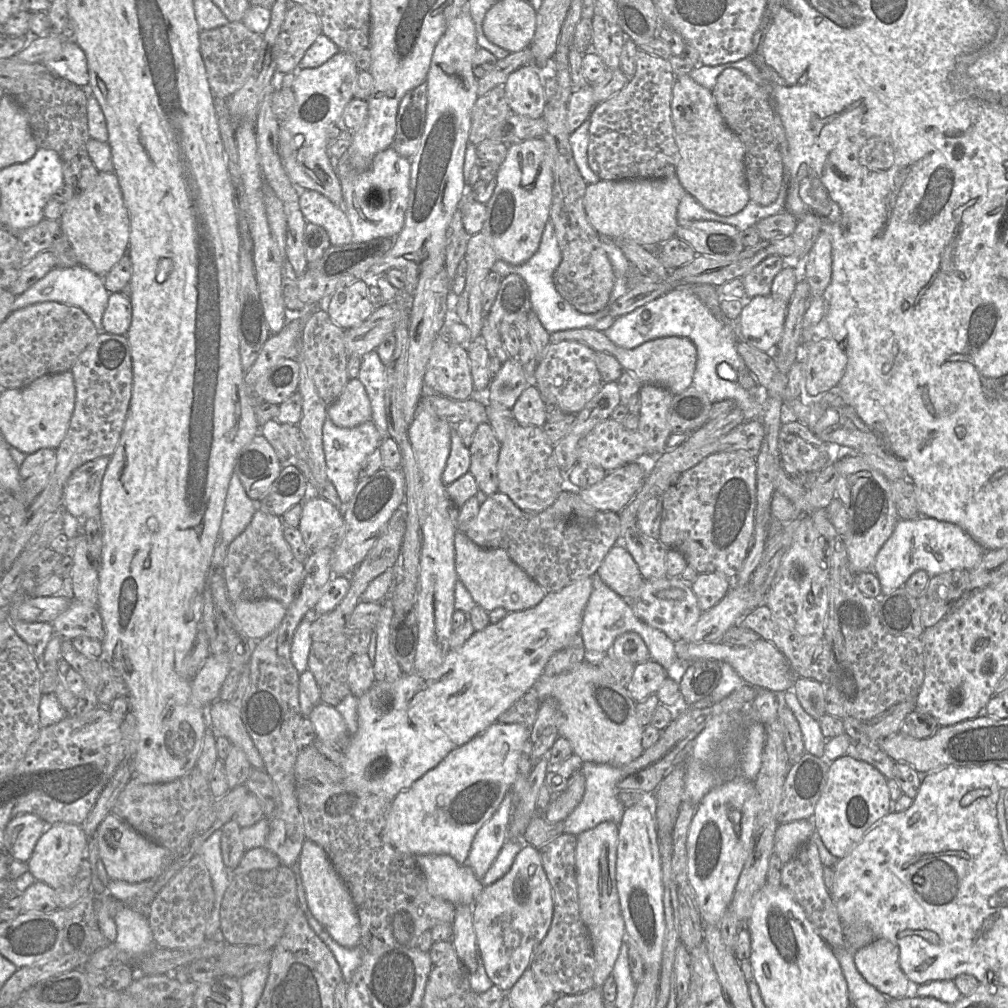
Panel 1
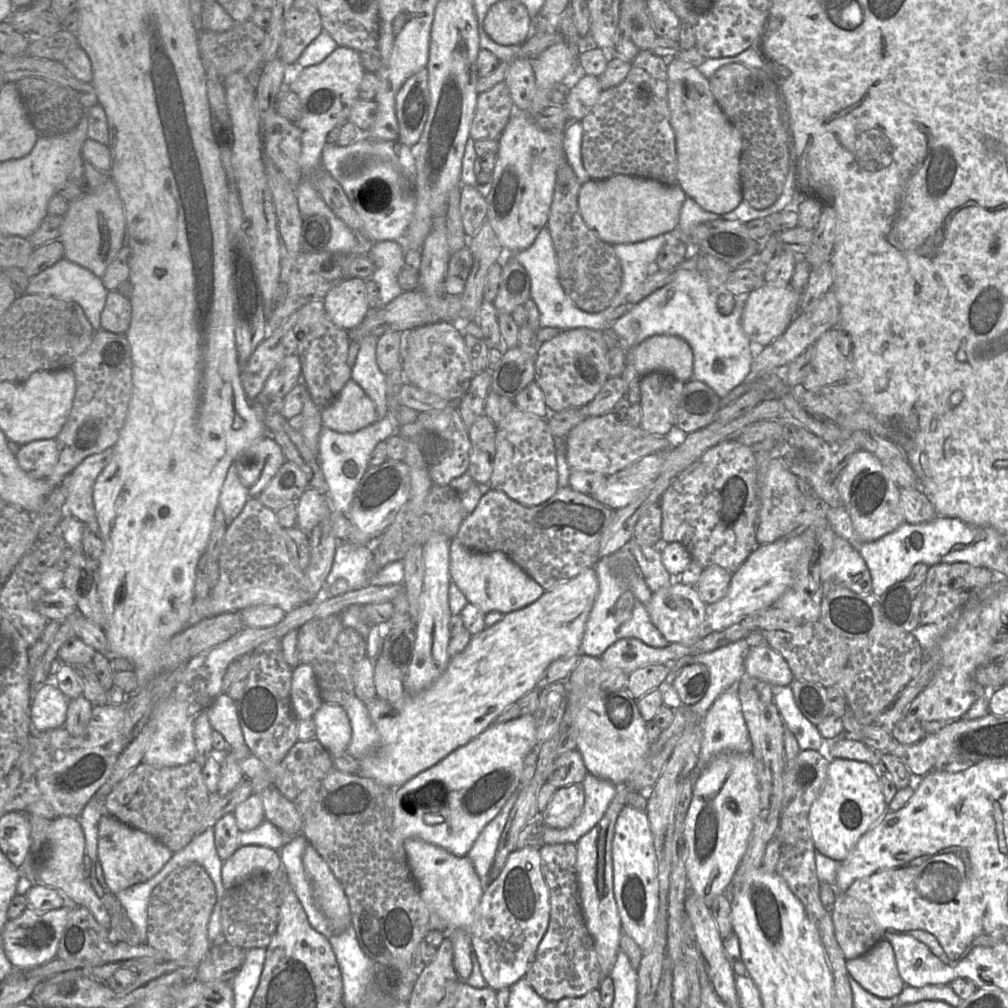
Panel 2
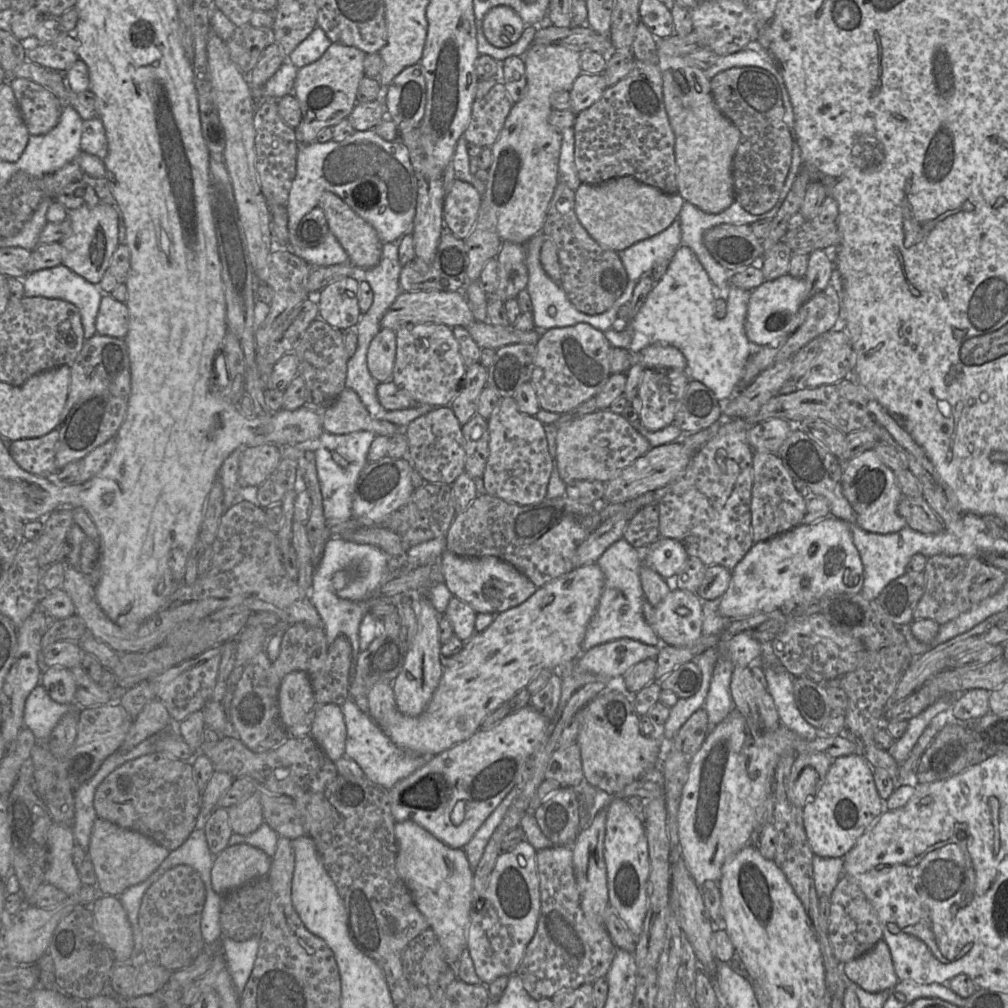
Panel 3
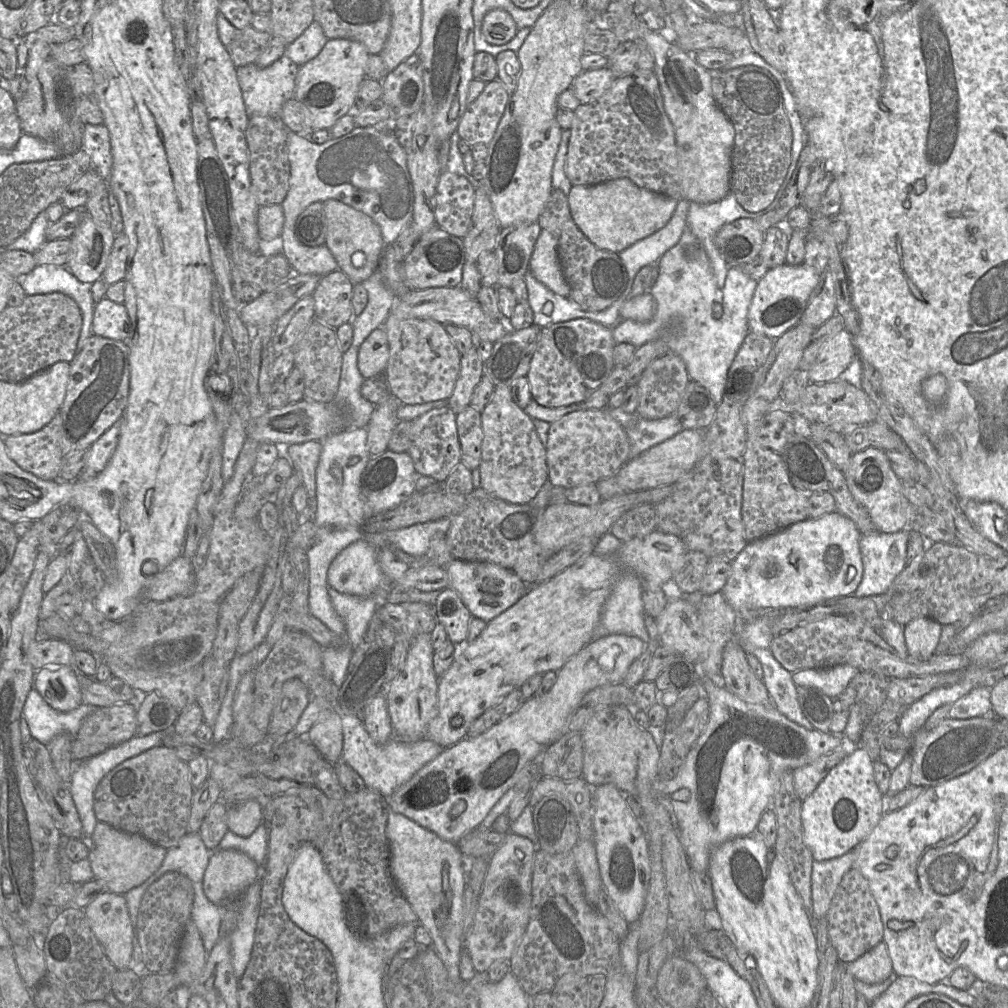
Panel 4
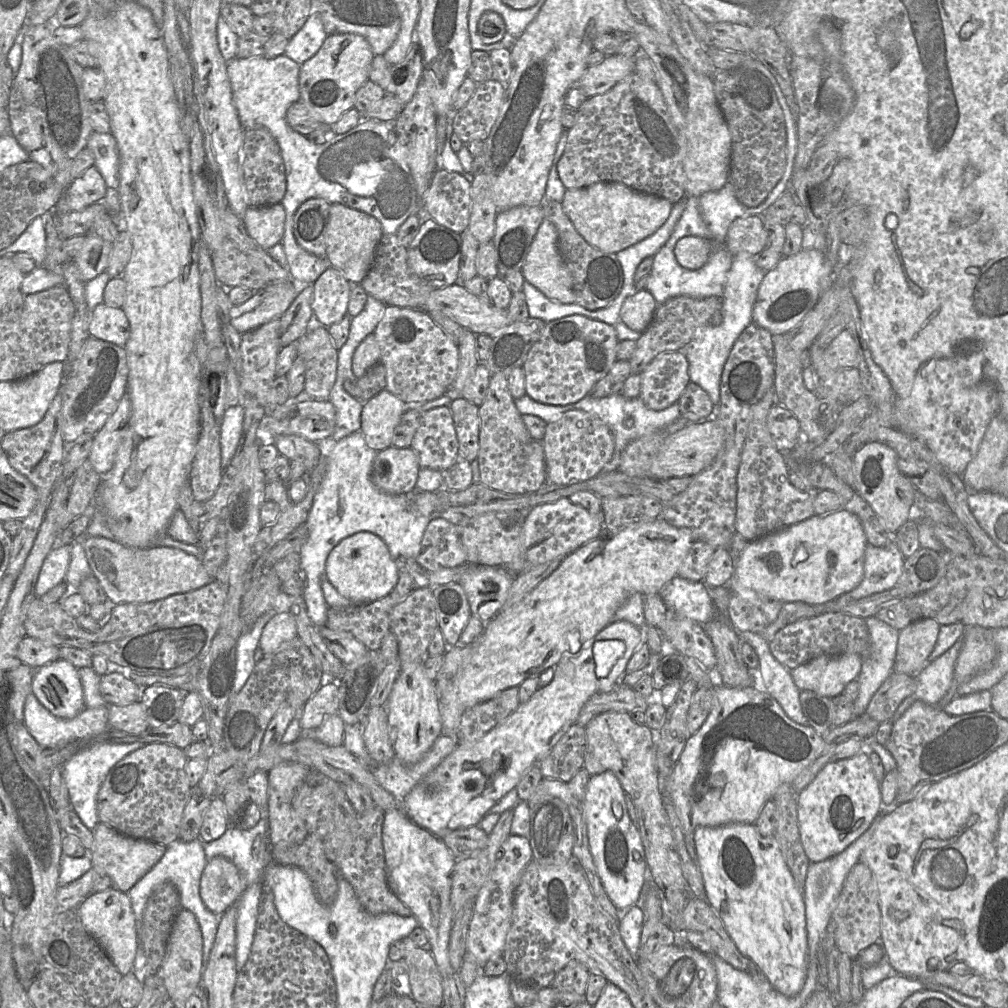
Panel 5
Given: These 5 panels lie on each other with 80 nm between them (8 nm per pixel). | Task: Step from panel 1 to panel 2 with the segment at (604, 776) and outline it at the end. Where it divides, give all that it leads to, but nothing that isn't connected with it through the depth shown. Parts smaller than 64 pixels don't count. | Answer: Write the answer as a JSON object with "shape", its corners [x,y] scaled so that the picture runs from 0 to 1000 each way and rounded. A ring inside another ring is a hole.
{"shape":[[[586,767],[581,768],[577,780],[579,783],[579,799],[576,808],[563,821],[554,822],[540,818],[539,833],[541,837],[562,835],[571,837],[598,811],[613,781],[613,779]]]}

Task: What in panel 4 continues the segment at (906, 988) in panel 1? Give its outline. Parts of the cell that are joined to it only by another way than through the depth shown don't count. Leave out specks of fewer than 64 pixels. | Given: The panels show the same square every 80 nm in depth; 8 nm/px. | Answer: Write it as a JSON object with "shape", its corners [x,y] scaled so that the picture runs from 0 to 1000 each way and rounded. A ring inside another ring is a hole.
{"shape":[[[876,934],[850,952],[837,957],[837,963],[862,976],[873,975],[886,966],[884,950]]]}

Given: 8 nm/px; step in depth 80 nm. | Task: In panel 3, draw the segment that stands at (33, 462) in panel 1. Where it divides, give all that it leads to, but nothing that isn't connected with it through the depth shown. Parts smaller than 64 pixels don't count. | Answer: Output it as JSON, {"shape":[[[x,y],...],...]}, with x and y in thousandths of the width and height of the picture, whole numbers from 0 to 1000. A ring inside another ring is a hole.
{"shape":[[[59,426],[37,435],[12,438],[8,447],[23,466],[40,473],[53,473],[56,468],[55,453]]]}

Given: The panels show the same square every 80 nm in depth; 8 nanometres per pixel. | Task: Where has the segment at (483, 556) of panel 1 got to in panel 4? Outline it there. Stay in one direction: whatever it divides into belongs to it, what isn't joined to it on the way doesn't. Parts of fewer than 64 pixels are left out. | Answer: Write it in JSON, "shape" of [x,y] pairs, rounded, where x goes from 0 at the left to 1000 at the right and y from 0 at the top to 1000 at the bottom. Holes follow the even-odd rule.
{"shape":[[[449,555],[441,563],[445,571],[445,582],[454,588],[468,612],[482,618],[510,600],[525,584],[510,567],[483,557]]]}

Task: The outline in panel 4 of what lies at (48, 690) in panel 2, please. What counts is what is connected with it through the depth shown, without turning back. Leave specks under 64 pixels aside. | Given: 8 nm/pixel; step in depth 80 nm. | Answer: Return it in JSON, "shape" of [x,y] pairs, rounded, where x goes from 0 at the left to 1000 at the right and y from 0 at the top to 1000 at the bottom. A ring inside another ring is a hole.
{"shape":[[[32,682],[23,701],[23,711],[32,731],[48,739],[61,727],[67,727],[74,731],[84,712],[95,702],[95,700],[81,697],[71,705],[60,706],[50,701],[40,688]]]}

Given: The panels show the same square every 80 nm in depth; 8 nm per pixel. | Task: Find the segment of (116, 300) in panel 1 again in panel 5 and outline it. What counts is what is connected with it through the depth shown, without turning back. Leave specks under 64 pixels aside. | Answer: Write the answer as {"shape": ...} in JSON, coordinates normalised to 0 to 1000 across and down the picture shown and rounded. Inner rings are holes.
{"shape":[[[96,303],[90,310],[89,334],[123,344],[129,335],[129,321],[121,306]]]}

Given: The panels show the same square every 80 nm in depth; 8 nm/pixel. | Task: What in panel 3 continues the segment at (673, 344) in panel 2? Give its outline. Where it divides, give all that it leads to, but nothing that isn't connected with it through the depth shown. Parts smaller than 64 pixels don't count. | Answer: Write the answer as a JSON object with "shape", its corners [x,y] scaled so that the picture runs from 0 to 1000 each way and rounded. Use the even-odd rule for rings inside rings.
{"shape":[[[649,340],[637,346],[633,351],[628,352],[633,352],[633,357],[640,365],[663,365],[676,368],[681,368],[682,366],[680,353],[673,345],[666,342]]]}

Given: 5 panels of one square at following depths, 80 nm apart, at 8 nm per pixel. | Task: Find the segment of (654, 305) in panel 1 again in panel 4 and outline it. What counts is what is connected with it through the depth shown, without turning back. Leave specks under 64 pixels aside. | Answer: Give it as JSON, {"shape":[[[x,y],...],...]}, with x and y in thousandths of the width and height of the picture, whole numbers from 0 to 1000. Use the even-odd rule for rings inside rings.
{"shape":[[[683,224],[678,230],[673,242],[664,247],[654,257],[653,264],[654,274],[644,289],[651,299],[649,314],[645,318],[637,320],[613,315],[607,324],[608,336],[611,341],[625,340],[633,345],[653,334],[657,335],[662,340],[665,349],[677,355],[685,376],[699,384],[712,403],[717,396],[723,364],[739,334],[744,329],[742,310],[752,279],[743,275],[737,269],[736,265],[723,265],[718,285],[714,288],[711,285],[699,247]],[[682,246],[688,248],[688,255],[687,257],[683,257],[680,254],[680,248]],[[709,300],[716,300],[717,303],[717,313],[714,316],[708,316],[706,313],[706,307]]]}

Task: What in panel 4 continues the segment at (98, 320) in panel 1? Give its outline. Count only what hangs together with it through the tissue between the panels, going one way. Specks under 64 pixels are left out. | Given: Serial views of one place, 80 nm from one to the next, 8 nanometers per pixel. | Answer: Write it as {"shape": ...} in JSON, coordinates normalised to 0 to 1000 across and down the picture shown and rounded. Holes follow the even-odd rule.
{"shape":[[[51,262],[36,263],[22,277],[16,278],[20,278],[21,285],[27,294],[60,290],[73,298],[81,313],[76,340],[79,347],[84,338],[92,332],[91,317],[94,300],[90,293],[90,282],[78,280],[66,265]]]}

